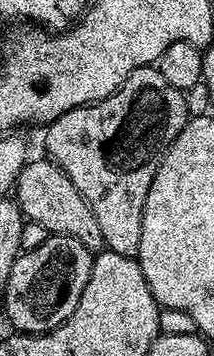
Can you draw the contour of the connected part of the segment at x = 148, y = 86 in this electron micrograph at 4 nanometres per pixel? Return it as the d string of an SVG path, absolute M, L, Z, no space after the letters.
M151 65L133 71L128 81L124 81L124 85L120 85L120 89L116 89L116 93L108 98L88 107L72 109L45 128L45 154L69 177L72 185L80 189L92 213L96 213L105 250L120 253L120 257L138 258L142 214L148 189L152 189L158 167L168 148L176 141L187 118L185 94L168 85L168 81L160 77L157 66Z

